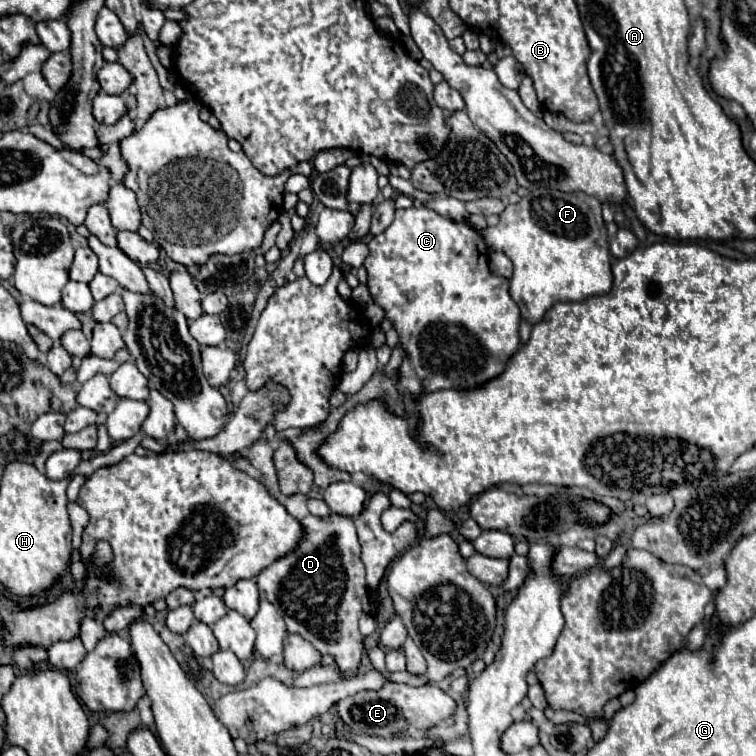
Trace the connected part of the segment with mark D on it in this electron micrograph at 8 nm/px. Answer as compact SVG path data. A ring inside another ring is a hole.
M308 514L300 524L304 536L298 546L264 568L256 576L256 584L262 598L282 614L288 632L302 634L322 654L334 656L342 672L356 672L362 660L358 618L362 616L360 598L366 592L366 582L354 522L338 514L328 518ZM312 594L316 602L312 602Z

